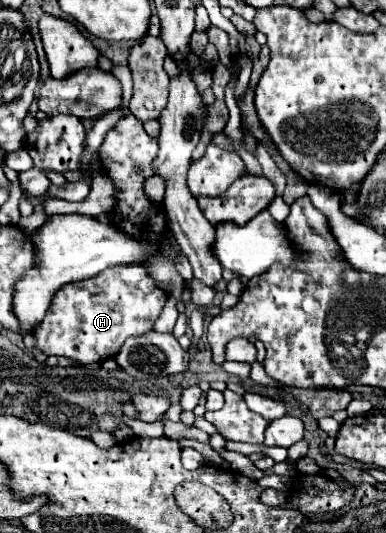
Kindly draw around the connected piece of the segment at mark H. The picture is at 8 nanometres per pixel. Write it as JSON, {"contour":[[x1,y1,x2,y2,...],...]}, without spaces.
{"contour":[[146,265,112,267,86,281,68,283,56,291,46,317,32,331,34,349,62,355,78,363,102,363,114,357,128,337,150,331,166,303,166,293,148,277]]}

